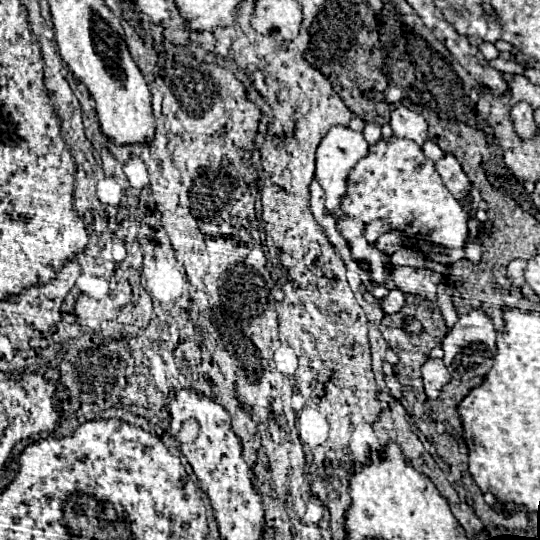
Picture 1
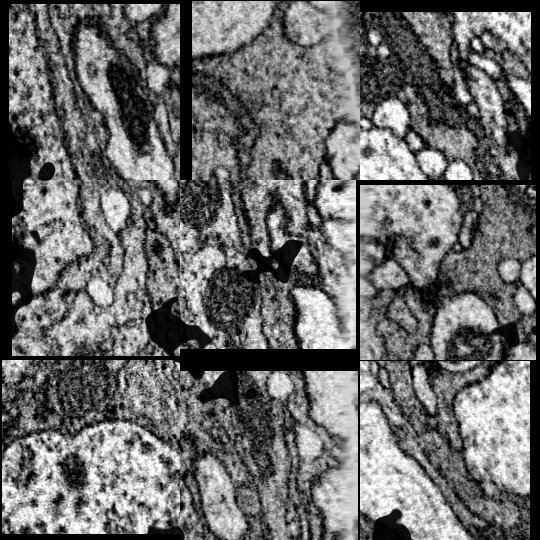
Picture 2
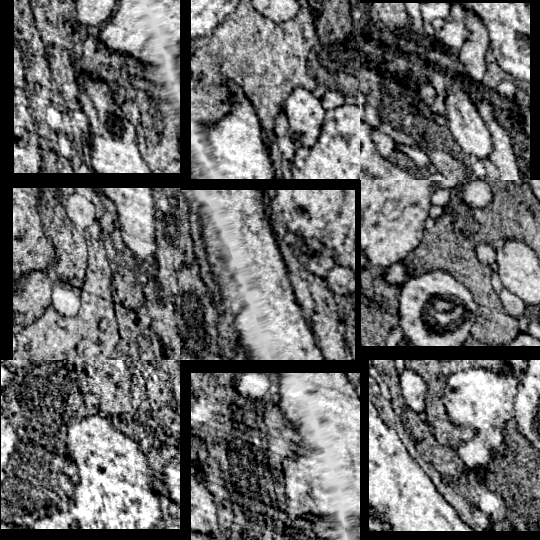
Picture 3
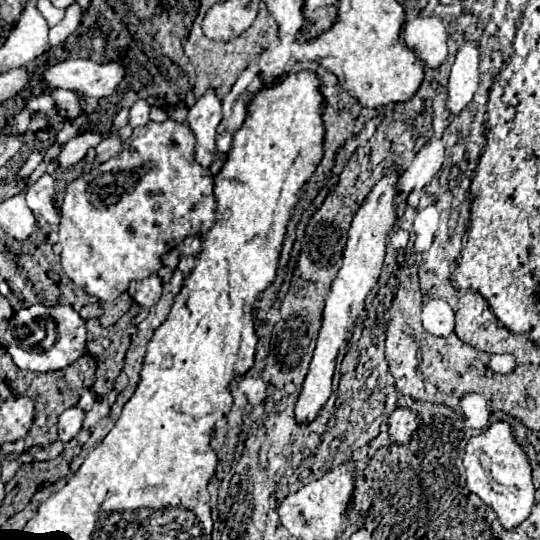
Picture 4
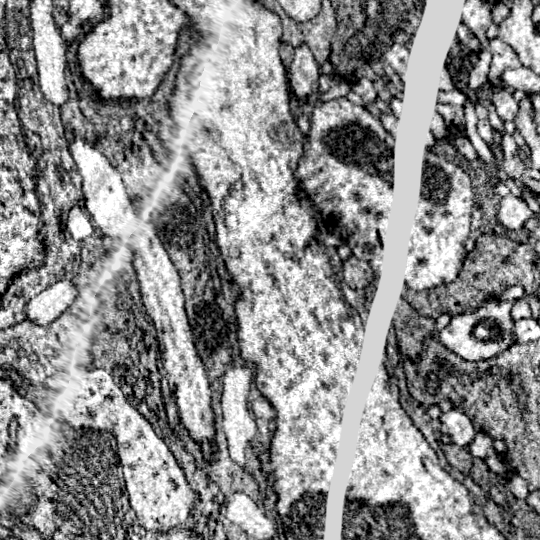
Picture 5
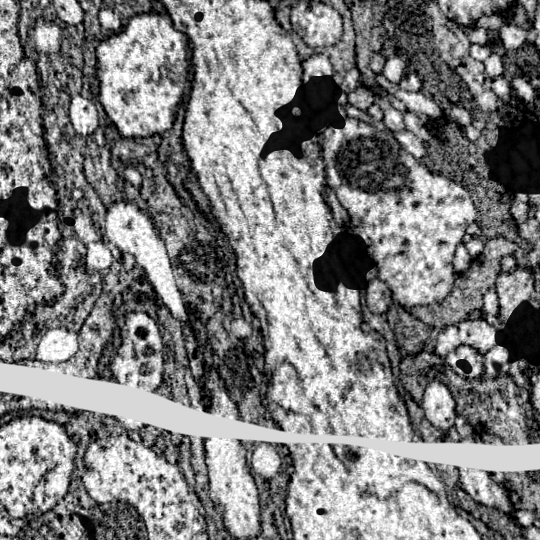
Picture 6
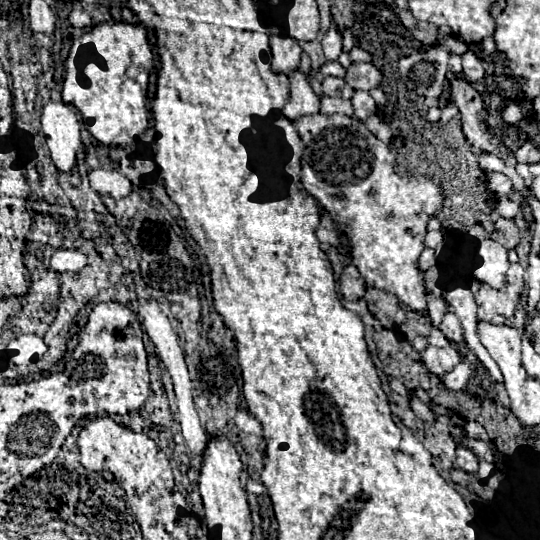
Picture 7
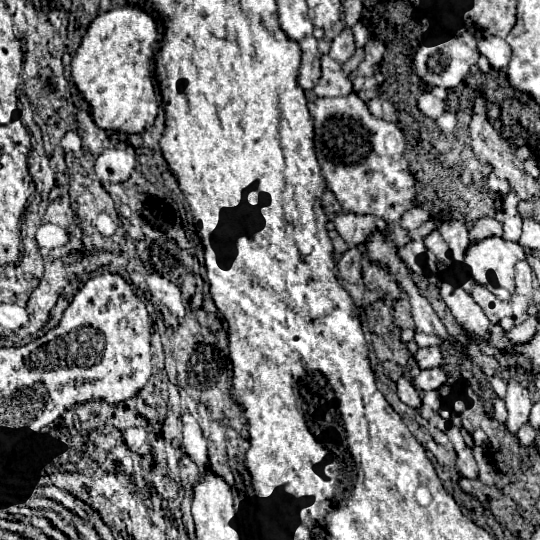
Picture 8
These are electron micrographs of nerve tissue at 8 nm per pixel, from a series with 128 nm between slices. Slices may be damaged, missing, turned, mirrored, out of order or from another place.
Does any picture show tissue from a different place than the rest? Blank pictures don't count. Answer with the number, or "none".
none

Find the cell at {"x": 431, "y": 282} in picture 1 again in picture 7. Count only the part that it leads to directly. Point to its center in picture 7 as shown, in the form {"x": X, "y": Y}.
{"x": 353, "y": 286}

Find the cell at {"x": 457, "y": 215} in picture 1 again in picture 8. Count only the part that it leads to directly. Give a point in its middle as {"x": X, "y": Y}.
{"x": 362, "y": 157}

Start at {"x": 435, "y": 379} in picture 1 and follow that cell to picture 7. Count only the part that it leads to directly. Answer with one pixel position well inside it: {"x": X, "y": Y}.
{"x": 466, "y": 460}

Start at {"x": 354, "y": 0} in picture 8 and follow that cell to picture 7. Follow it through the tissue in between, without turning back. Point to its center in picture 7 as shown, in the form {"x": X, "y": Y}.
{"x": 332, "y": 44}

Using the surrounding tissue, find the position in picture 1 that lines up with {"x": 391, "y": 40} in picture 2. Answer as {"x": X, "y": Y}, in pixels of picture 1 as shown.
{"x": 401, "y": 37}

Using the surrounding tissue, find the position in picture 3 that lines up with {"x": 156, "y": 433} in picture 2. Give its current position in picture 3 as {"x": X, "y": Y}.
{"x": 125, "y": 420}

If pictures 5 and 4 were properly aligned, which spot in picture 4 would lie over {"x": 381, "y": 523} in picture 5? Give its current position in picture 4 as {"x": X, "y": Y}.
{"x": 131, "y": 533}

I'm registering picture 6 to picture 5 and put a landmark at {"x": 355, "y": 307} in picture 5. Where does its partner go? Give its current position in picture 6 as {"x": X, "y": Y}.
{"x": 382, "y": 336}

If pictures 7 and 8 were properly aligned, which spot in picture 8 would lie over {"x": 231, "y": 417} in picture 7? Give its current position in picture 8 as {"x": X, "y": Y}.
{"x": 226, "y": 397}

